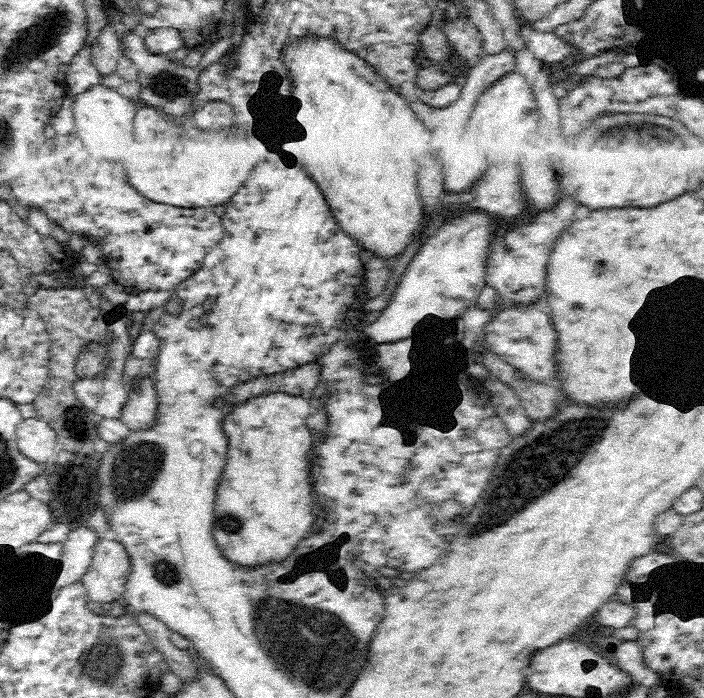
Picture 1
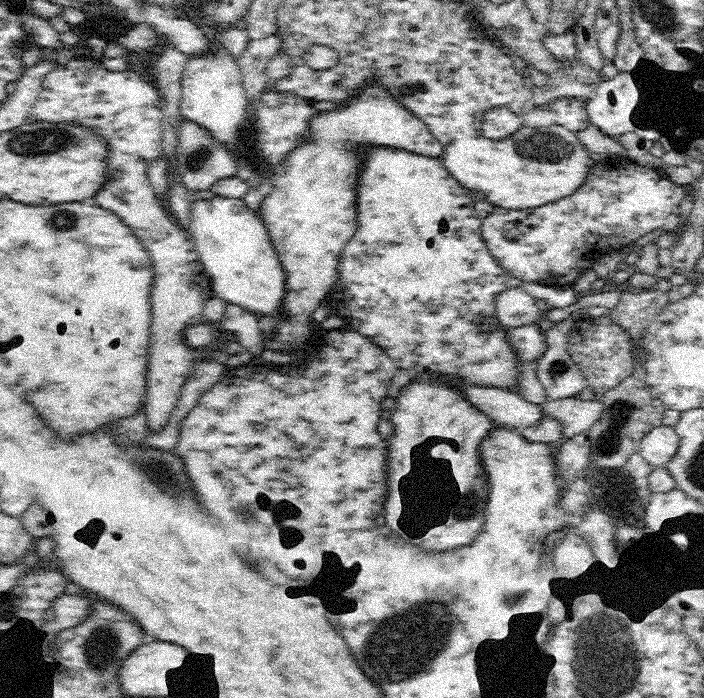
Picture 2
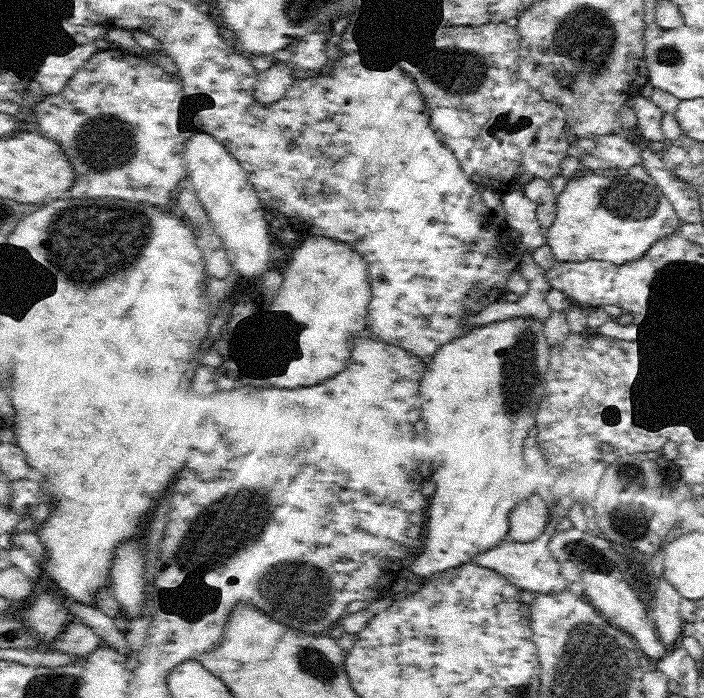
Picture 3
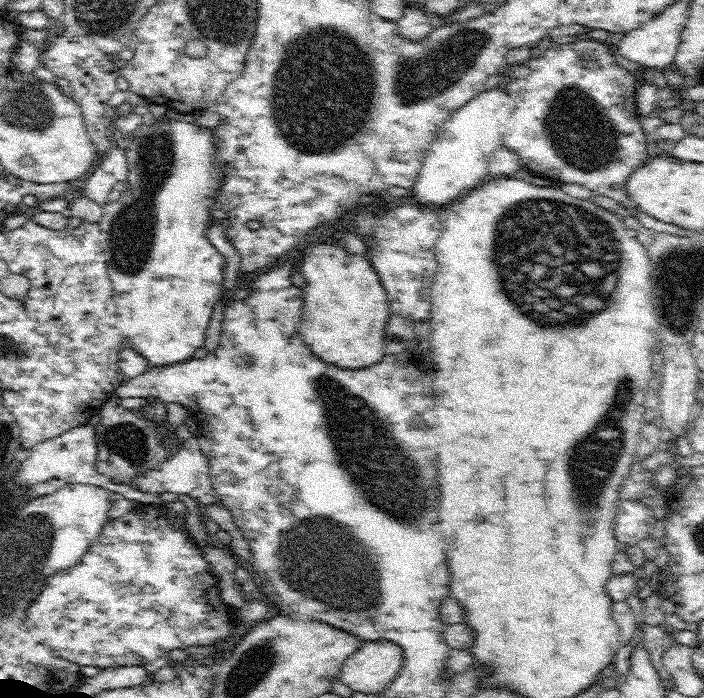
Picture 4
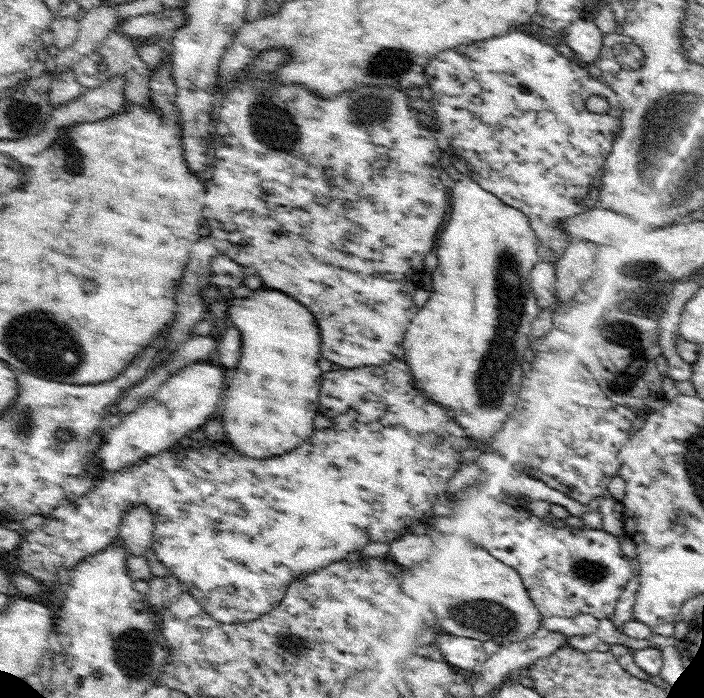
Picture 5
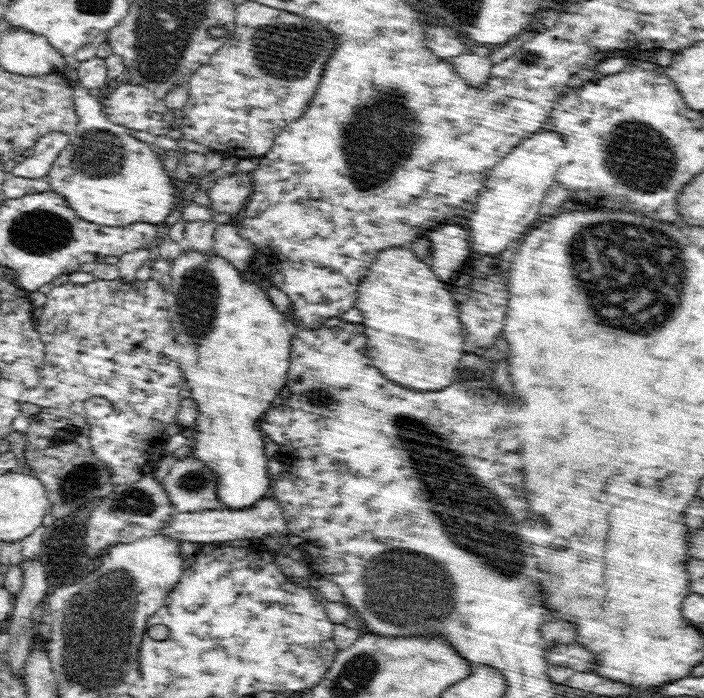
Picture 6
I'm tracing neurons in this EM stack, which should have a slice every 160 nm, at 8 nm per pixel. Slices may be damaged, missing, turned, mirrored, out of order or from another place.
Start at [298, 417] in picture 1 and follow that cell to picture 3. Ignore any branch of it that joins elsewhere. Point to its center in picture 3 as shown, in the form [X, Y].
[478, 431]

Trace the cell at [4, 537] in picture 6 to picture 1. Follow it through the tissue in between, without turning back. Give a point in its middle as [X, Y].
[17, 520]

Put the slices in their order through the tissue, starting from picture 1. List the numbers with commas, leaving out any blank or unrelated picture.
1, 2, 5, 3, 6, 4

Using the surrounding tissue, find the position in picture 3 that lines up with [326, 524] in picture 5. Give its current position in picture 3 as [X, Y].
[423, 194]

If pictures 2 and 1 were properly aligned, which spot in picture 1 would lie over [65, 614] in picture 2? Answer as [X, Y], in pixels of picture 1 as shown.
[635, 614]

